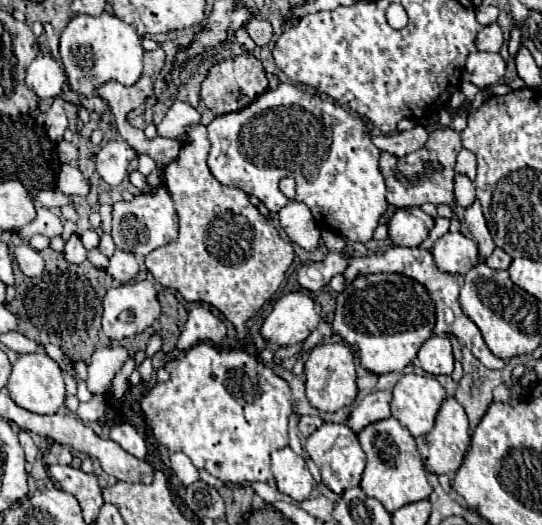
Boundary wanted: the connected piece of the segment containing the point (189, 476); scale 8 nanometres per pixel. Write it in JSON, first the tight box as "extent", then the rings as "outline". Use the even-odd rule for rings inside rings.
{"extent":[170,452,198,486],"outline":[[[182,452],[172,454],[170,456],[170,468],[174,470],[174,474],[178,476],[178,480],[184,486],[190,486],[198,480],[198,470],[194,468],[194,464],[190,462],[190,458]]]}

